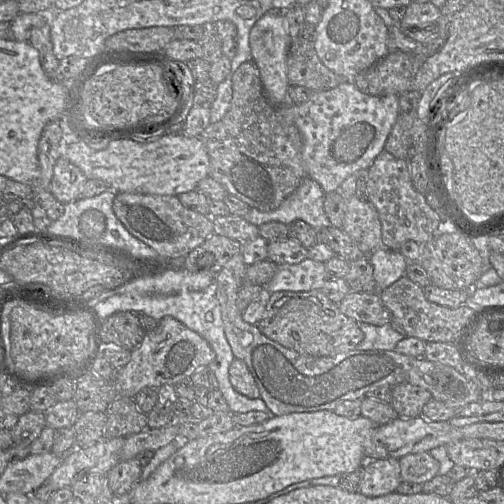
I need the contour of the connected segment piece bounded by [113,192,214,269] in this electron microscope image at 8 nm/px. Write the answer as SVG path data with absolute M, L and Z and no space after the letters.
M117 192L113 211L129 233L182 269L185 256L213 232L212 218L185 207L177 196Z

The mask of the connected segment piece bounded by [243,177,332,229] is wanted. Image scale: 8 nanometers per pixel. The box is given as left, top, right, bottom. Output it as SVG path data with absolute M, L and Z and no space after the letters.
M305 177L276 210L264 212L250 207L243 218L256 226L267 222L290 224L303 220L315 229L329 227L332 224L324 210L325 195L317 181Z

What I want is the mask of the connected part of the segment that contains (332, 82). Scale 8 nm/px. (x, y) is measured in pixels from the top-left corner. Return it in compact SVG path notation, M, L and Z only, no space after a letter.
M297 36L291 39L287 56L287 77L291 86L303 86L312 91L337 87L352 77L338 75L319 59L313 42Z

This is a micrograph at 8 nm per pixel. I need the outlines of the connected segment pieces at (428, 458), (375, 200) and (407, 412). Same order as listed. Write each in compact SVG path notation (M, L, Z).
M429 452L409 454L398 461L402 482L424 484L439 475L439 463Z
M387 151L380 153L367 169L367 191L368 200L379 214L383 247L400 250L408 240L425 244L437 234L440 217L413 186L408 160L396 158Z
M399 384L391 388L390 405L397 418L410 419L422 415L423 407L432 399L423 388L411 384Z

